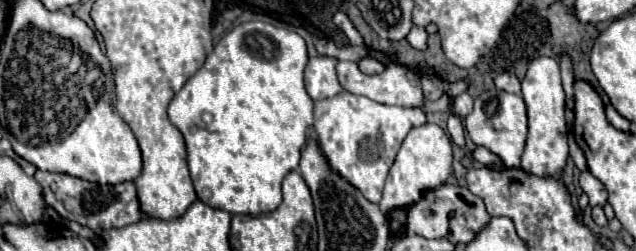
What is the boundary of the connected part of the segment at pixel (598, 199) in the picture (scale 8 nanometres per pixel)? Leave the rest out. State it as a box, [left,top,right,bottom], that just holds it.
[579,172,607,206]

